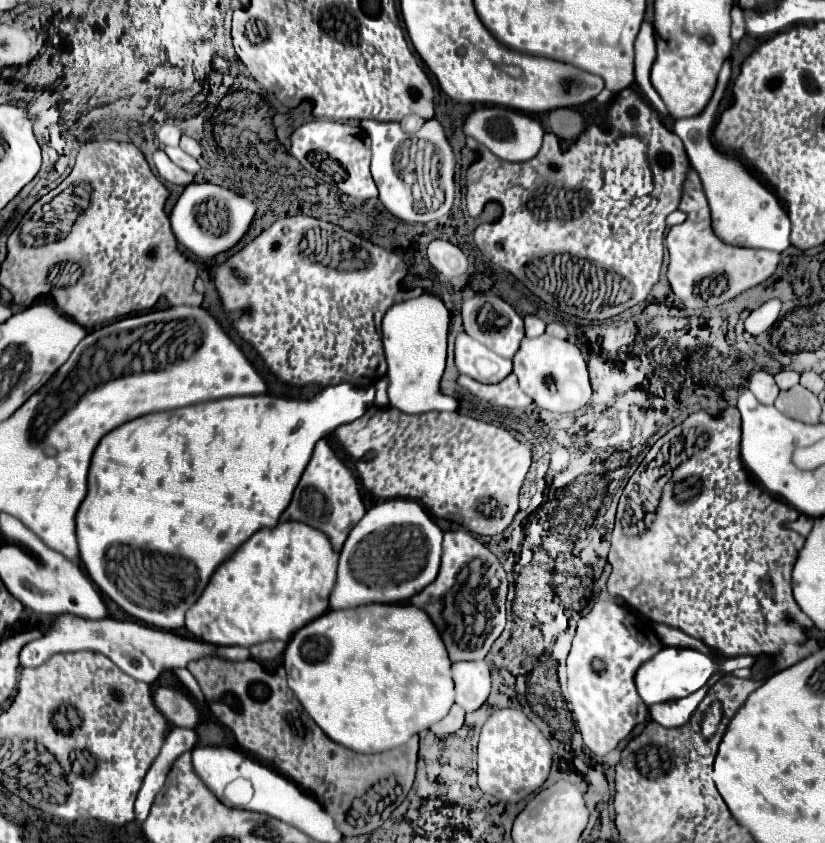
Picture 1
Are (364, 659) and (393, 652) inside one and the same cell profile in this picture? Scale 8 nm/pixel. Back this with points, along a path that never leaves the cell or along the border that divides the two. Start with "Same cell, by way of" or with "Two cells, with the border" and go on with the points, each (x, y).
Same cell, by way of (378, 653)

